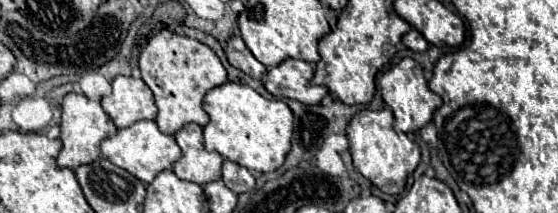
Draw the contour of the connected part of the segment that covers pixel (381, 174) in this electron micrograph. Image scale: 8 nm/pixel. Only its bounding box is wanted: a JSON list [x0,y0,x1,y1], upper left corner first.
[348,109,421,195]

